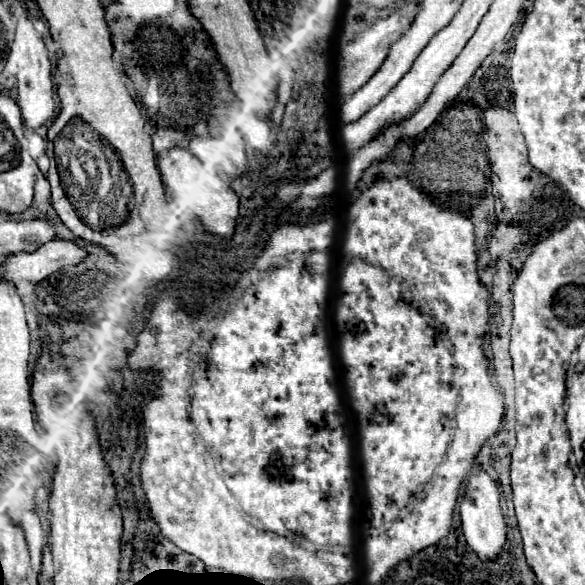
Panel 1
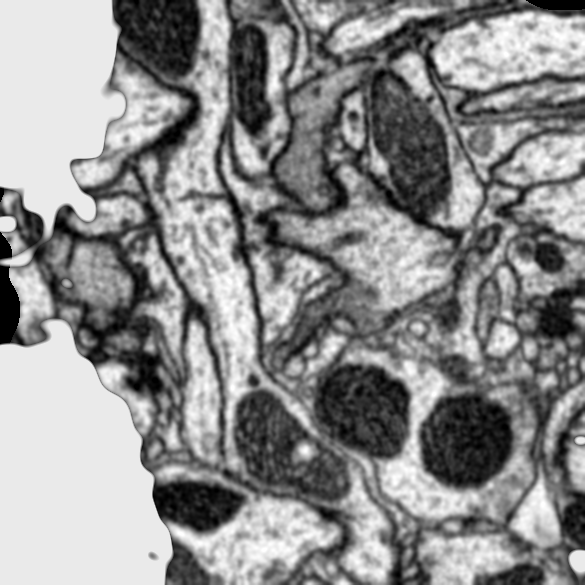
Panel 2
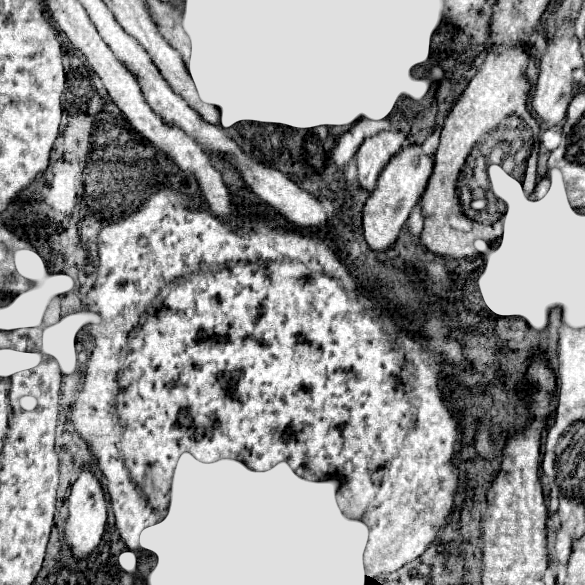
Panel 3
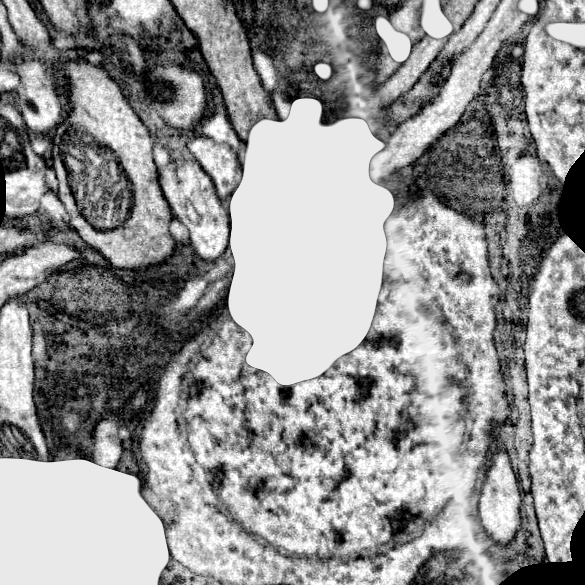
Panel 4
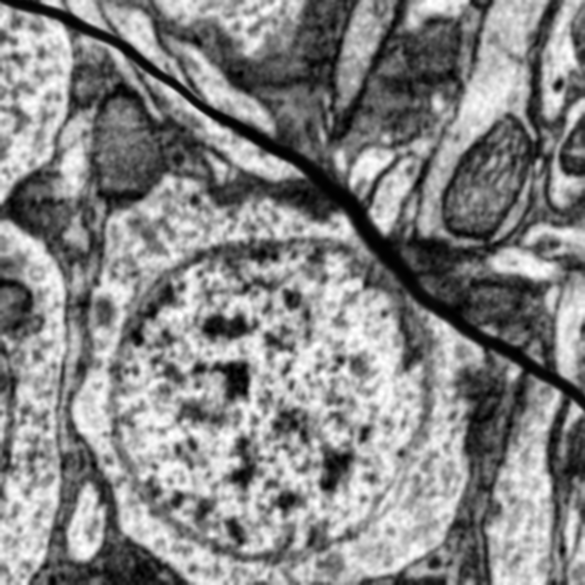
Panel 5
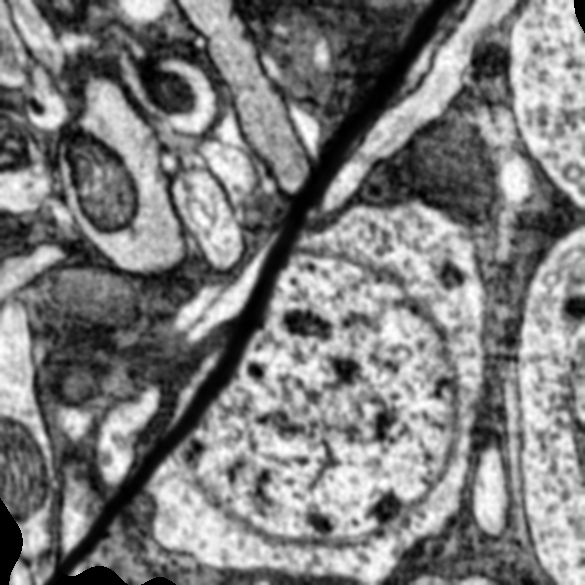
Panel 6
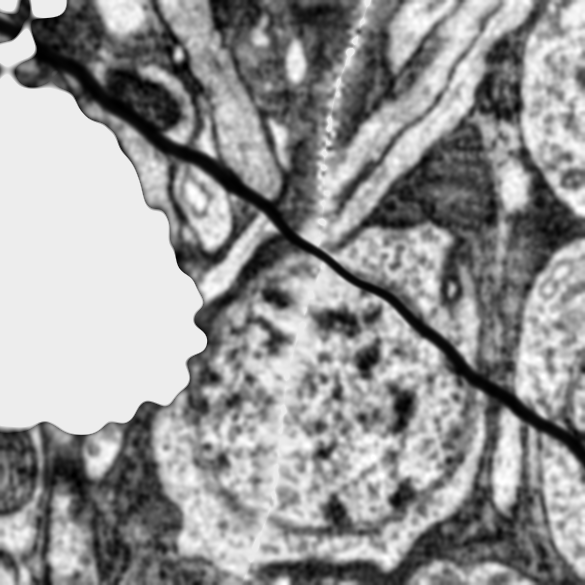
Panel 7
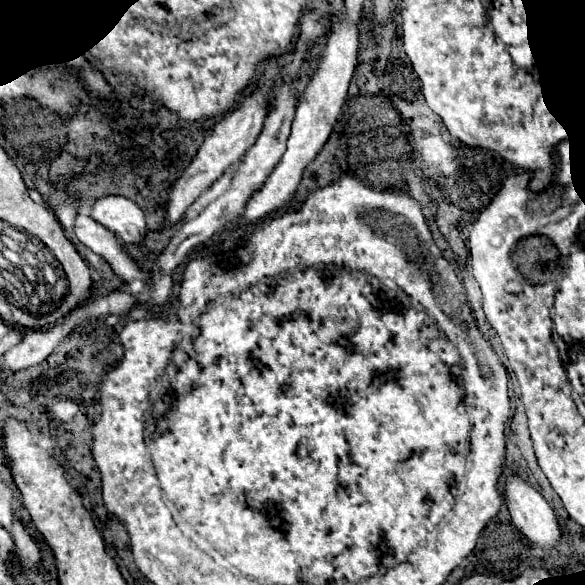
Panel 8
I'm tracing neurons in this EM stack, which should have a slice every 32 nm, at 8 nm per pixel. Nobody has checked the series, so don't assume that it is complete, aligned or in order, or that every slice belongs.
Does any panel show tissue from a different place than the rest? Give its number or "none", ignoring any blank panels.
2

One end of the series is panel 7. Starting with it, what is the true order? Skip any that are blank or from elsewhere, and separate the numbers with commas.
7, 6, 4, 3, 1, 5, 8

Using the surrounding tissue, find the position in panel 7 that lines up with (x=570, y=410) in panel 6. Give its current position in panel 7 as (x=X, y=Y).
(x=566, y=422)

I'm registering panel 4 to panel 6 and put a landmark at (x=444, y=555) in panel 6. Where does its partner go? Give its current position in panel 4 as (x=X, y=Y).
(x=460, y=564)

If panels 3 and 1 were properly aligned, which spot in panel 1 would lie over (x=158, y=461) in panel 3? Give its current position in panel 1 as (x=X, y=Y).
(x=406, y=455)

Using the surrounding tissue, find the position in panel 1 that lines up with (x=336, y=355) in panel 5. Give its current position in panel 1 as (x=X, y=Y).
(x=283, y=357)

